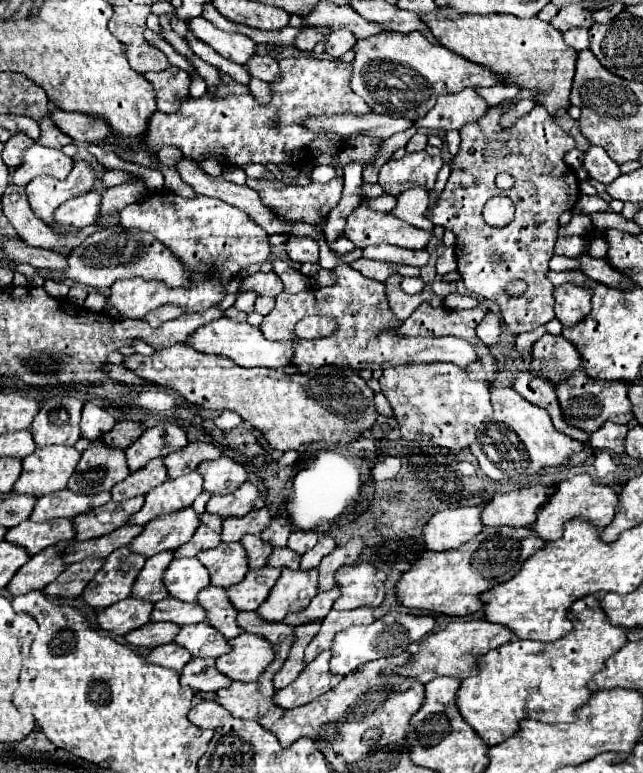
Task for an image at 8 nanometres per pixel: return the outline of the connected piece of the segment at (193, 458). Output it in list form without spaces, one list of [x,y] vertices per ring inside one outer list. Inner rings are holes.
[[[192,442],[182,450],[166,456],[164,466],[168,470],[168,478],[178,478],[194,470],[198,464],[206,460],[216,460],[216,458],[220,458],[220,448],[206,442]]]

